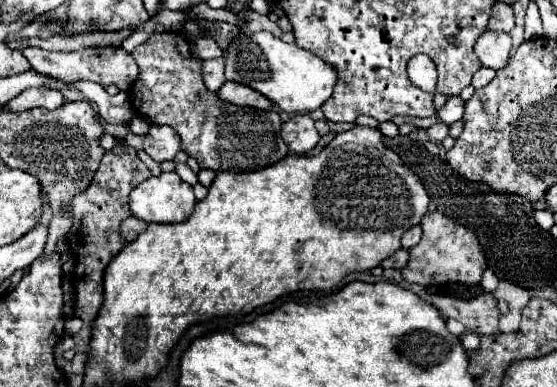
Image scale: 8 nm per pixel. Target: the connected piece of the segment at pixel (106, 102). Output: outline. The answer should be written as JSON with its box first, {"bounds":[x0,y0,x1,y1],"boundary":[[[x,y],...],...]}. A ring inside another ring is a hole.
{"bounds":[71,82,135,124],"boundary":[[[75,82],[71,84],[73,88],[81,90],[91,102],[95,102],[99,108],[101,108],[101,118],[109,124],[123,124],[123,122],[129,122],[135,114],[133,110],[133,104],[129,100],[129,94],[127,92],[119,92],[115,96],[109,96],[105,92],[105,88],[101,88],[99,84],[95,82]]]}

